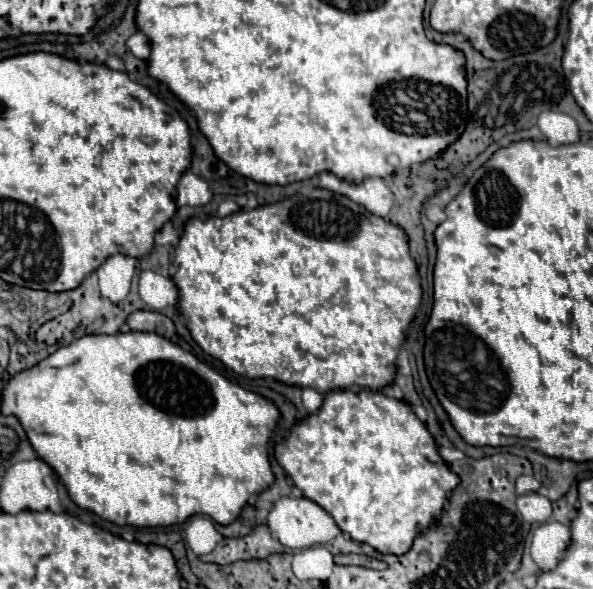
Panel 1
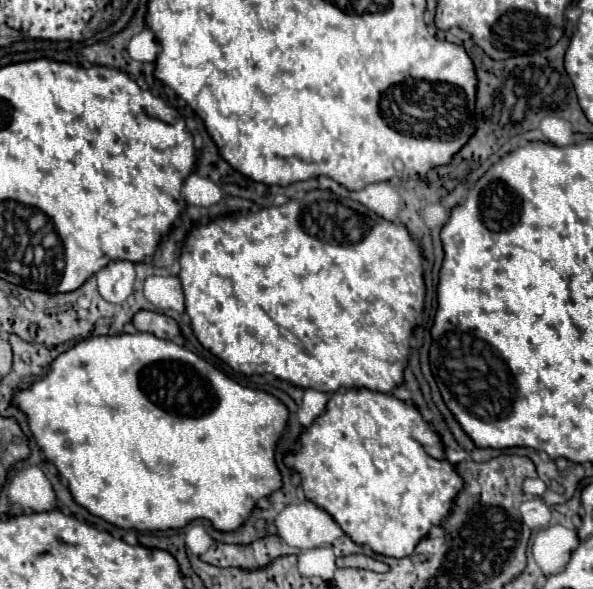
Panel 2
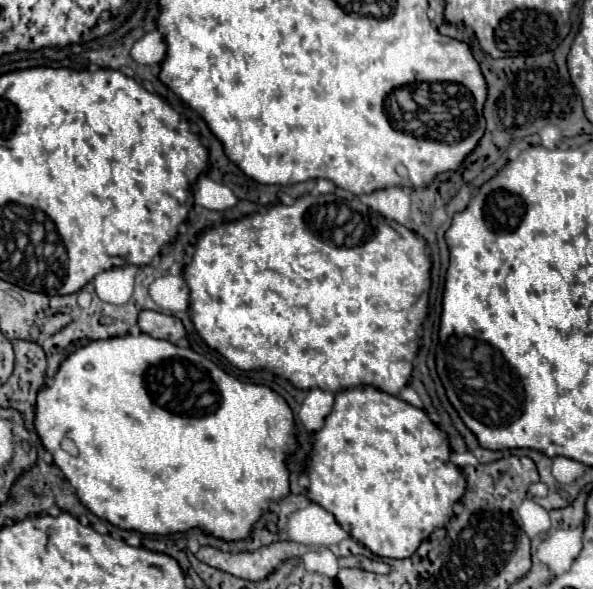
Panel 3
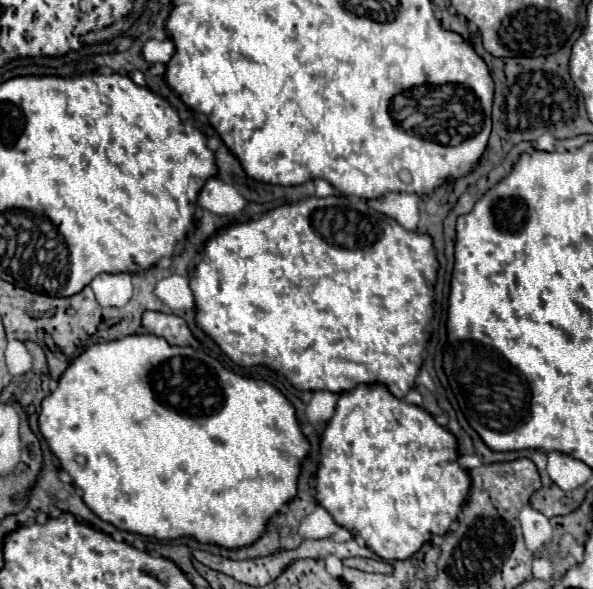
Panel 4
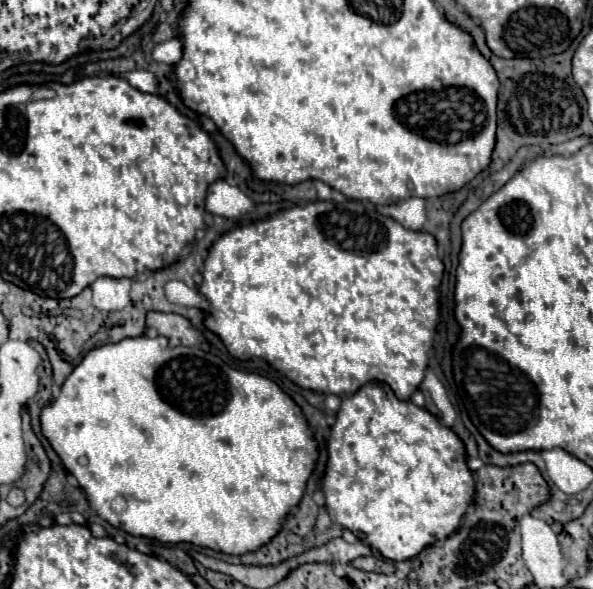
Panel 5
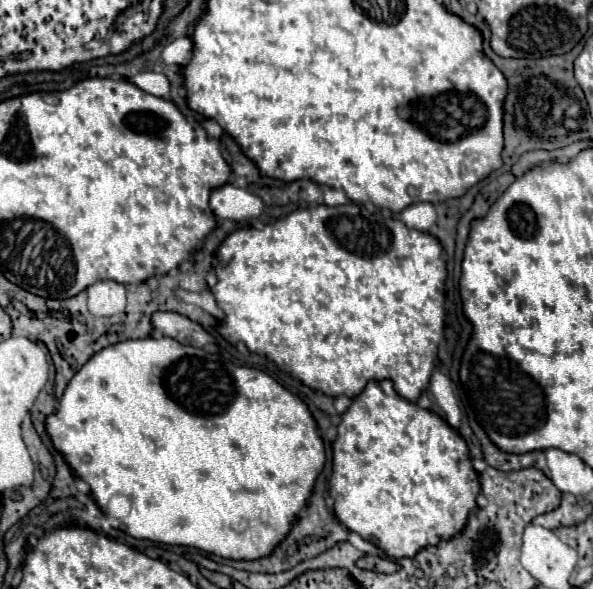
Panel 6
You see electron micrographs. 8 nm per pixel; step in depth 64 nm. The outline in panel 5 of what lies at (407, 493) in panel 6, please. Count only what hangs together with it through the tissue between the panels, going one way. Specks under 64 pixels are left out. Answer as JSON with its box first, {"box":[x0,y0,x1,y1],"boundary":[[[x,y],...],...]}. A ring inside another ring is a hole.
{"box":[322,382,476,562],"boundary":[[[368,382],[358,392],[342,398],[342,404],[340,404],[340,410],[336,414],[336,422],[334,422],[334,426],[330,430],[330,438],[326,442],[326,448],[328,448],[328,462],[326,462],[326,472],[324,472],[324,478],[322,478],[322,494],[324,494],[324,500],[326,500],[326,504],[324,504],[326,506],[326,512],[332,516],[332,522],[340,524],[342,528],[348,528],[350,532],[356,532],[356,536],[364,544],[370,544],[386,560],[398,562],[398,560],[414,558],[422,548],[434,544],[436,540],[448,538],[448,534],[452,534],[458,528],[460,518],[464,516],[464,512],[470,506],[472,496],[476,492],[474,490],[472,472],[466,466],[466,452],[464,452],[462,440],[450,428],[442,426],[438,422],[438,418],[434,414],[430,414],[428,410],[424,410],[420,406],[414,406],[408,400],[398,400],[394,396],[394,392],[390,390],[390,386],[388,384],[382,384],[382,382]]]}

